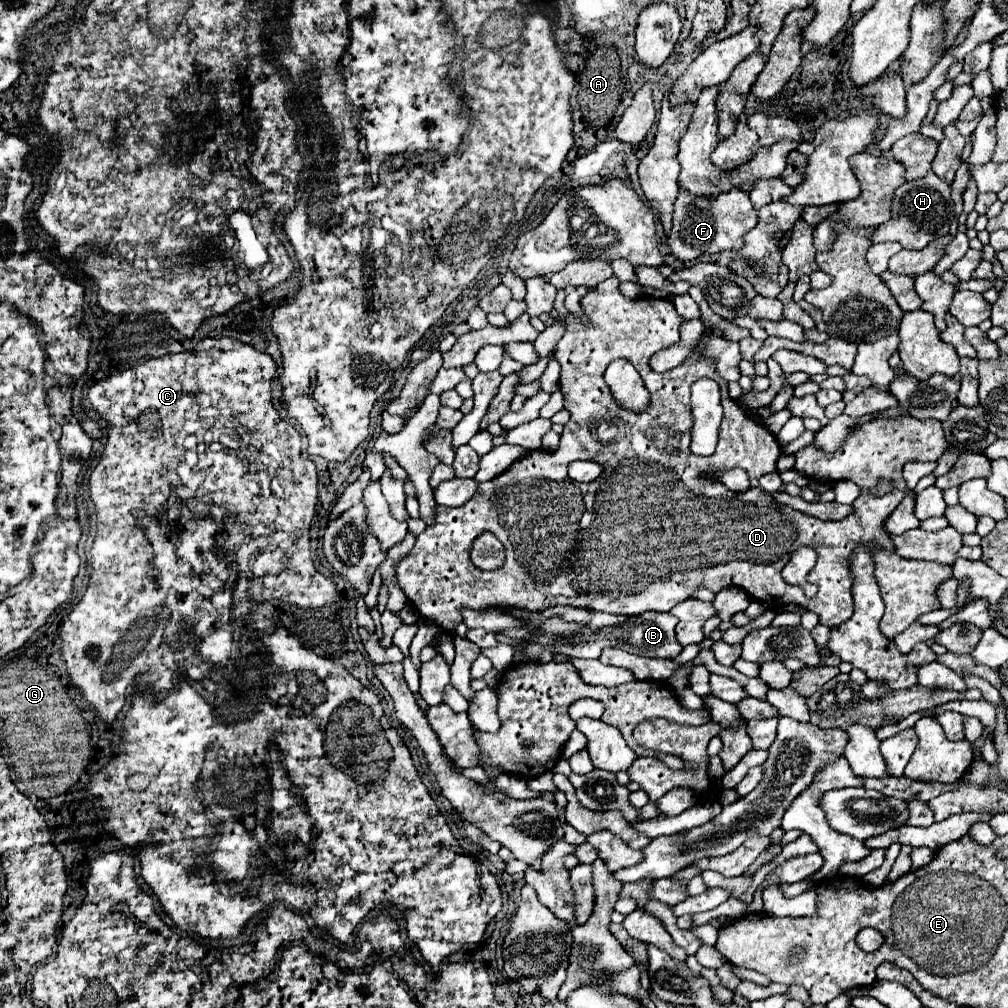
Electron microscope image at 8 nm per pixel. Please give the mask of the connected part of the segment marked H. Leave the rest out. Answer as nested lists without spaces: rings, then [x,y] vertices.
[[[927,172],[923,178],[905,182],[893,194],[893,212],[885,224],[879,224],[871,234],[871,242],[899,242],[909,250],[923,250],[929,242],[949,234],[949,226],[955,214],[951,208],[951,186],[947,186],[935,172]]]

